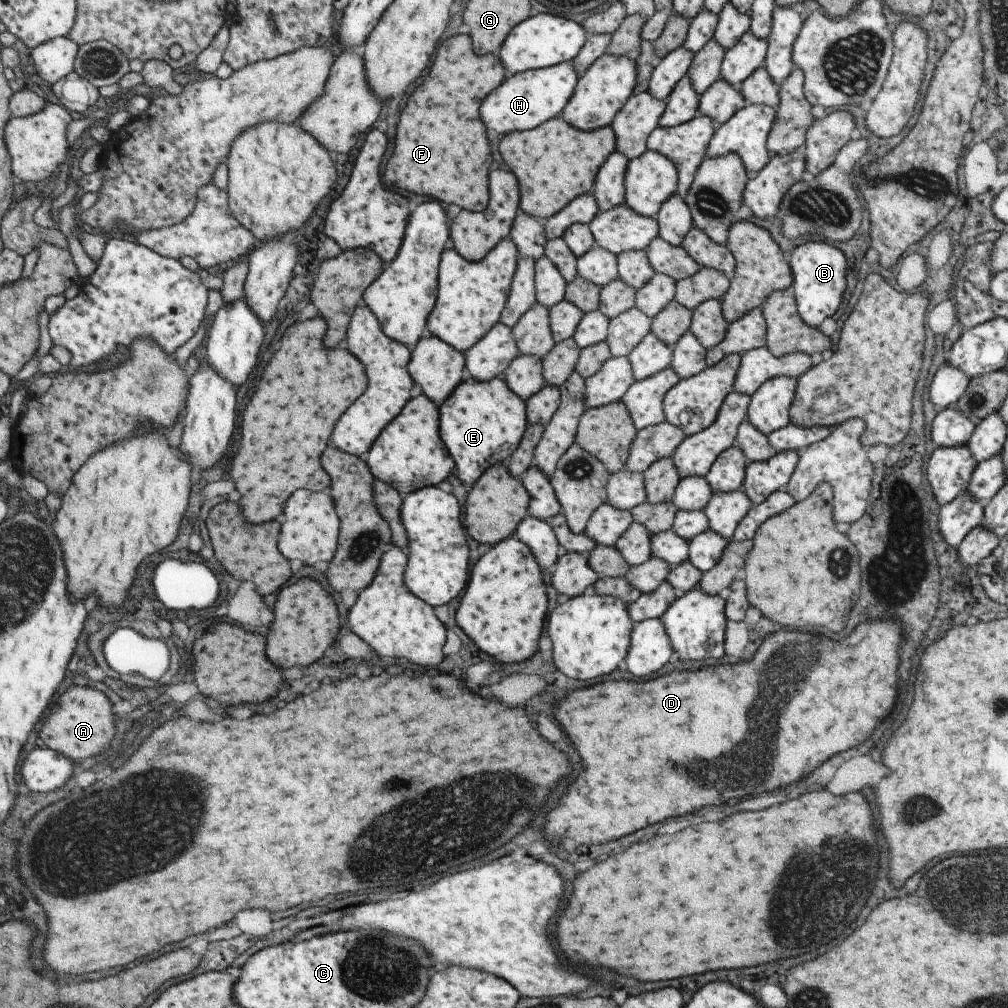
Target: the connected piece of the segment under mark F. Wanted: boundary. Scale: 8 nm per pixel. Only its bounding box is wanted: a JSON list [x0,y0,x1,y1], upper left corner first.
[381,34,505,212]

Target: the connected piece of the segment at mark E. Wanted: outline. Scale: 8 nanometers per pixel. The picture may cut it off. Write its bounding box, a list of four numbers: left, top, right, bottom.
[438,375,527,484]

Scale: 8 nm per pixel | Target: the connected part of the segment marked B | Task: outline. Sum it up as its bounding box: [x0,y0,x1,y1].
[788,241,846,328]

